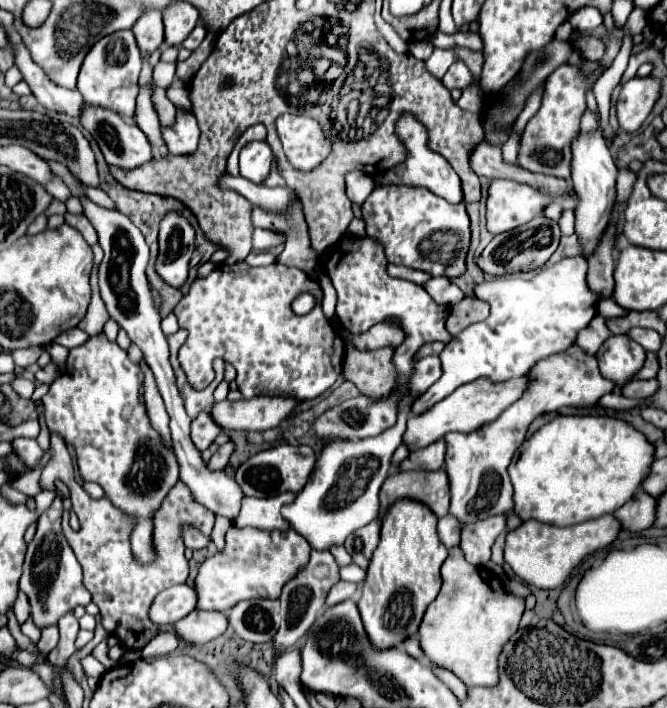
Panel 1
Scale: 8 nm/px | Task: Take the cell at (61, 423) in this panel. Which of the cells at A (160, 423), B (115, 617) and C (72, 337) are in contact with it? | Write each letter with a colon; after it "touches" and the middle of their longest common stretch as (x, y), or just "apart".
A: touches (145, 411)
B: touches (151, 525)
C: touches (80, 344)

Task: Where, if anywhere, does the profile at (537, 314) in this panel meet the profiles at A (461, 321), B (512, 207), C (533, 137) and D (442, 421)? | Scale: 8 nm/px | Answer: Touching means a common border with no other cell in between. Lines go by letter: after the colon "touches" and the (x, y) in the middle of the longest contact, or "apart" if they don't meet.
A: touches (477, 321)
B: apart
C: apart
D: touches (463, 385)

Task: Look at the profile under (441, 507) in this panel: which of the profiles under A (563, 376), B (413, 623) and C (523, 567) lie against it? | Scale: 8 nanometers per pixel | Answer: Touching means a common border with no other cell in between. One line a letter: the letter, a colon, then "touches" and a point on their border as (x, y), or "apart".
A: touches (449, 488)
B: touches (410, 500)
C: apart

